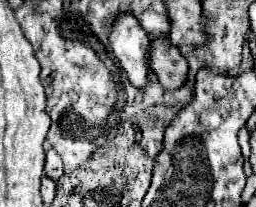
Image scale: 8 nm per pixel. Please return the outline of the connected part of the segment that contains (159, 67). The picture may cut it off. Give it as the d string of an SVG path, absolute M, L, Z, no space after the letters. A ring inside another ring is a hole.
M157 37L149 47L149 69L165 89L179 89L187 81L187 63L167 37Z

